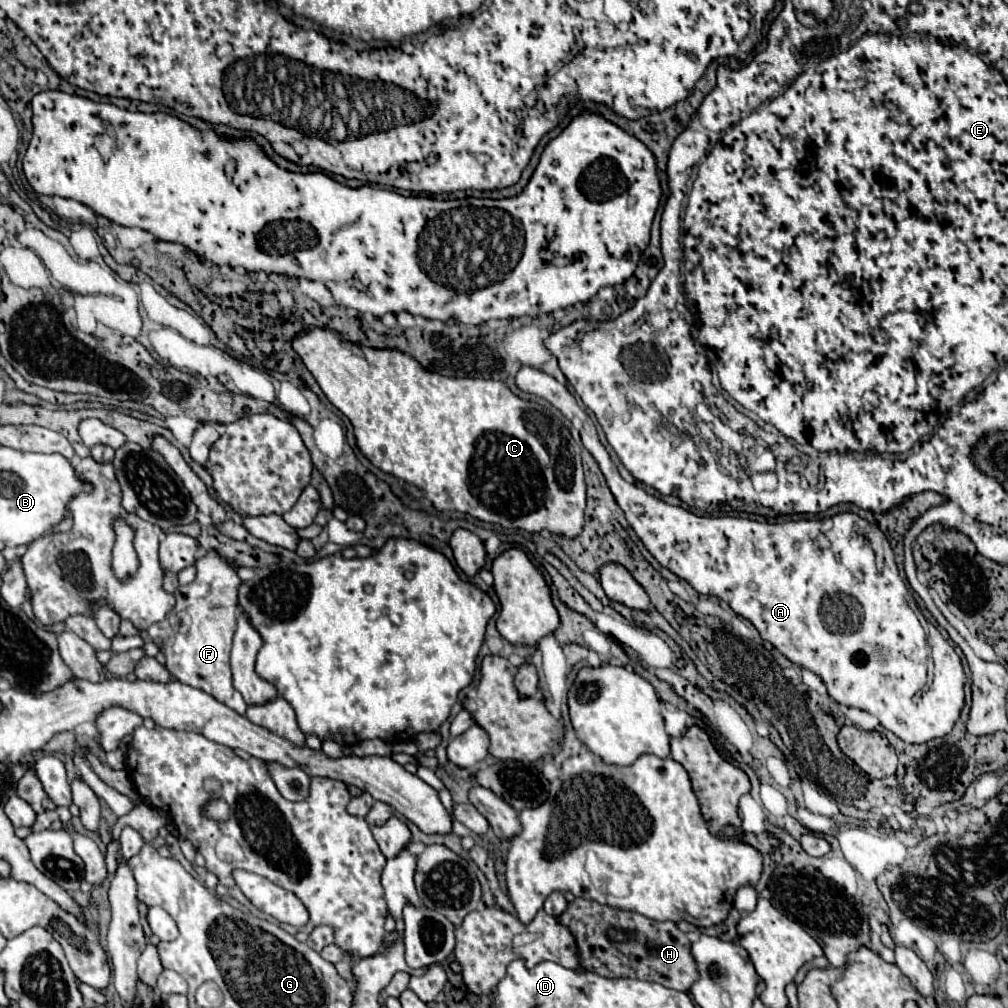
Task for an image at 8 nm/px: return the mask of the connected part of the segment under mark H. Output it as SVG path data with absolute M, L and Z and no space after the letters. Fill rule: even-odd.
M576 898L568 910L558 916L558 922L570 930L578 946L580 966L606 978L640 978L658 982L666 988L688 992L698 980L696 962L690 954L690 940L676 922L654 922L636 912L626 912L612 906L602 906L594 900ZM618 928L632 934L628 940L610 940L608 930Z

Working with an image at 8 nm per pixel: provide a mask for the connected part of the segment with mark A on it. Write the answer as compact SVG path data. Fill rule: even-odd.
M522 366L518 370L516 386L522 392L548 400L566 418L570 418L573 426L580 428L582 444L598 462L606 484L616 498L616 504L660 566L686 580L698 594L716 596L728 602L736 614L750 620L760 636L778 652L782 652L792 664L798 664L820 676L828 688L828 694L838 704L870 712L900 740L908 744L924 744L950 734L960 710L964 708L966 674L962 662L954 652L953 645L940 636L937 627L924 620L914 596L898 574L892 548L876 524L870 524L852 512L836 514L826 524L820 524L820 520L788 520L768 524L734 516L696 516L684 508L670 506L654 496L648 496L634 484L624 482L608 452L600 444L594 422L576 404L566 386L532 366ZM820 530L830 540L828 550L822 550L814 544Z

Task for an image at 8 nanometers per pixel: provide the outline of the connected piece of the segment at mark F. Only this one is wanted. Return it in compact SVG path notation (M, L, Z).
M208 552L204 558L196 562L196 578L192 584L180 586L176 596L176 606L158 624L148 628L148 636L164 654L166 670L188 686L196 686L218 702L226 704L234 712L246 712L246 702L232 686L232 672L230 672L230 648L232 636L236 630L236 610L238 610L238 572L234 566L224 562L216 552Z

